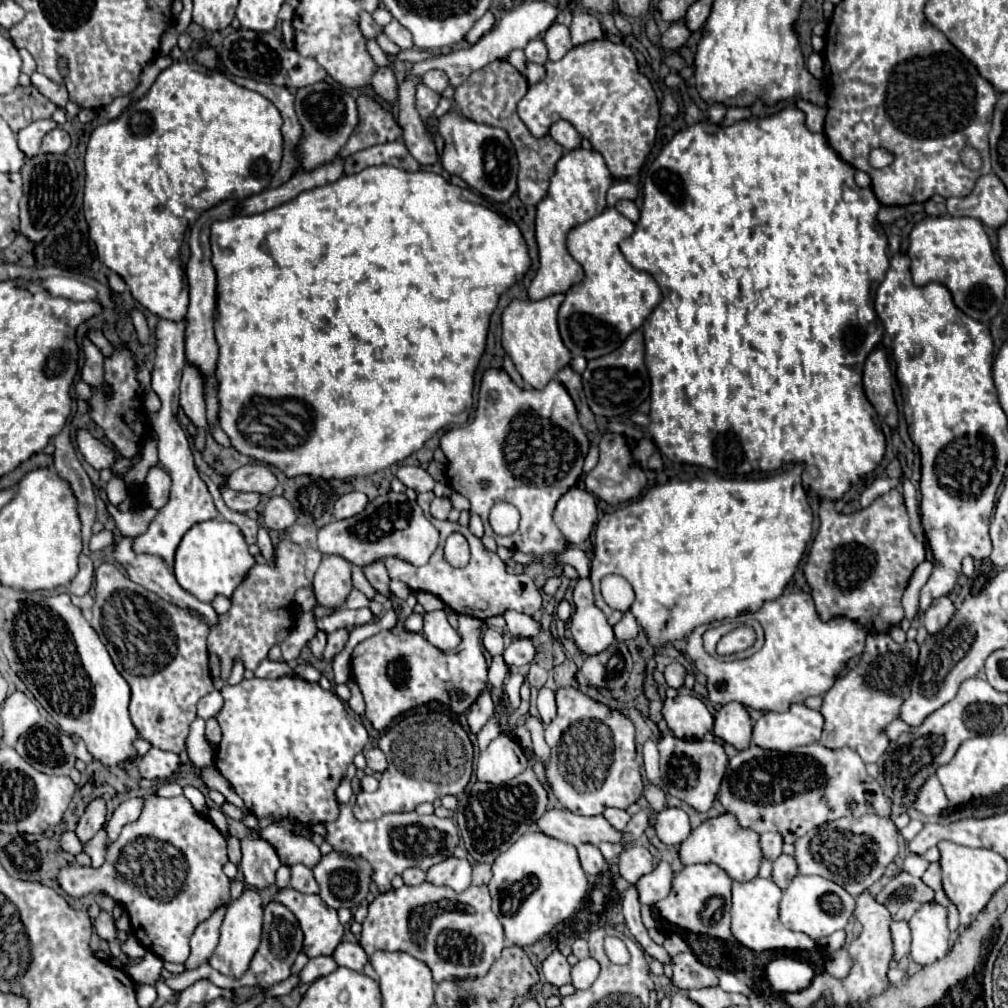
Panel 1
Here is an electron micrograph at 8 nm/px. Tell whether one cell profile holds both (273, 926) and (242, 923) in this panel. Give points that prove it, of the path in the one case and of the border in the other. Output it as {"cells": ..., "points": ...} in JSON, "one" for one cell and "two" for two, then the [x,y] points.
{"cells":"two","points":[[208,963],[215,970],[221,972],[221,974],[232,977],[232,979],[239,979],[249,969],[249,964],[260,946],[264,908]]}

